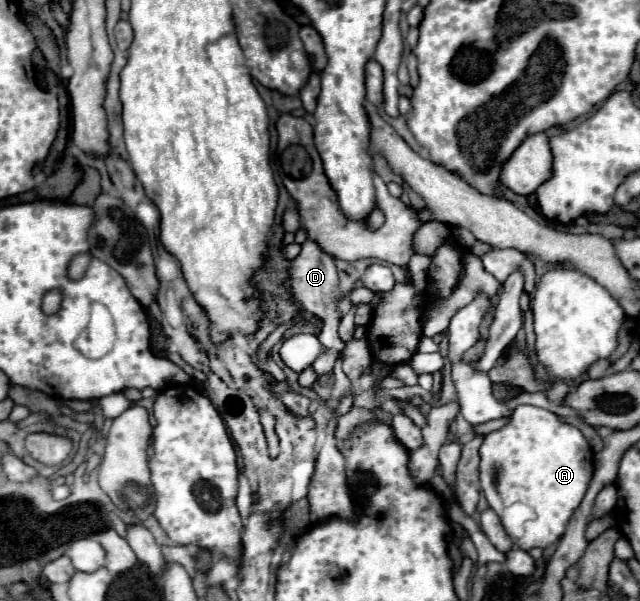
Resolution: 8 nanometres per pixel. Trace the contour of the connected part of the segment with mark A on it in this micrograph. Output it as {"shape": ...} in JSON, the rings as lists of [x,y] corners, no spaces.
{"shape":[[[514,407],[508,423],[502,429],[484,435],[480,447],[480,489],[484,491],[488,505],[498,515],[512,503],[526,503],[536,511],[536,519],[526,523],[524,535],[516,541],[524,551],[532,547],[544,549],[562,537],[592,475],[594,453],[586,437],[556,413],[542,407]]]}

